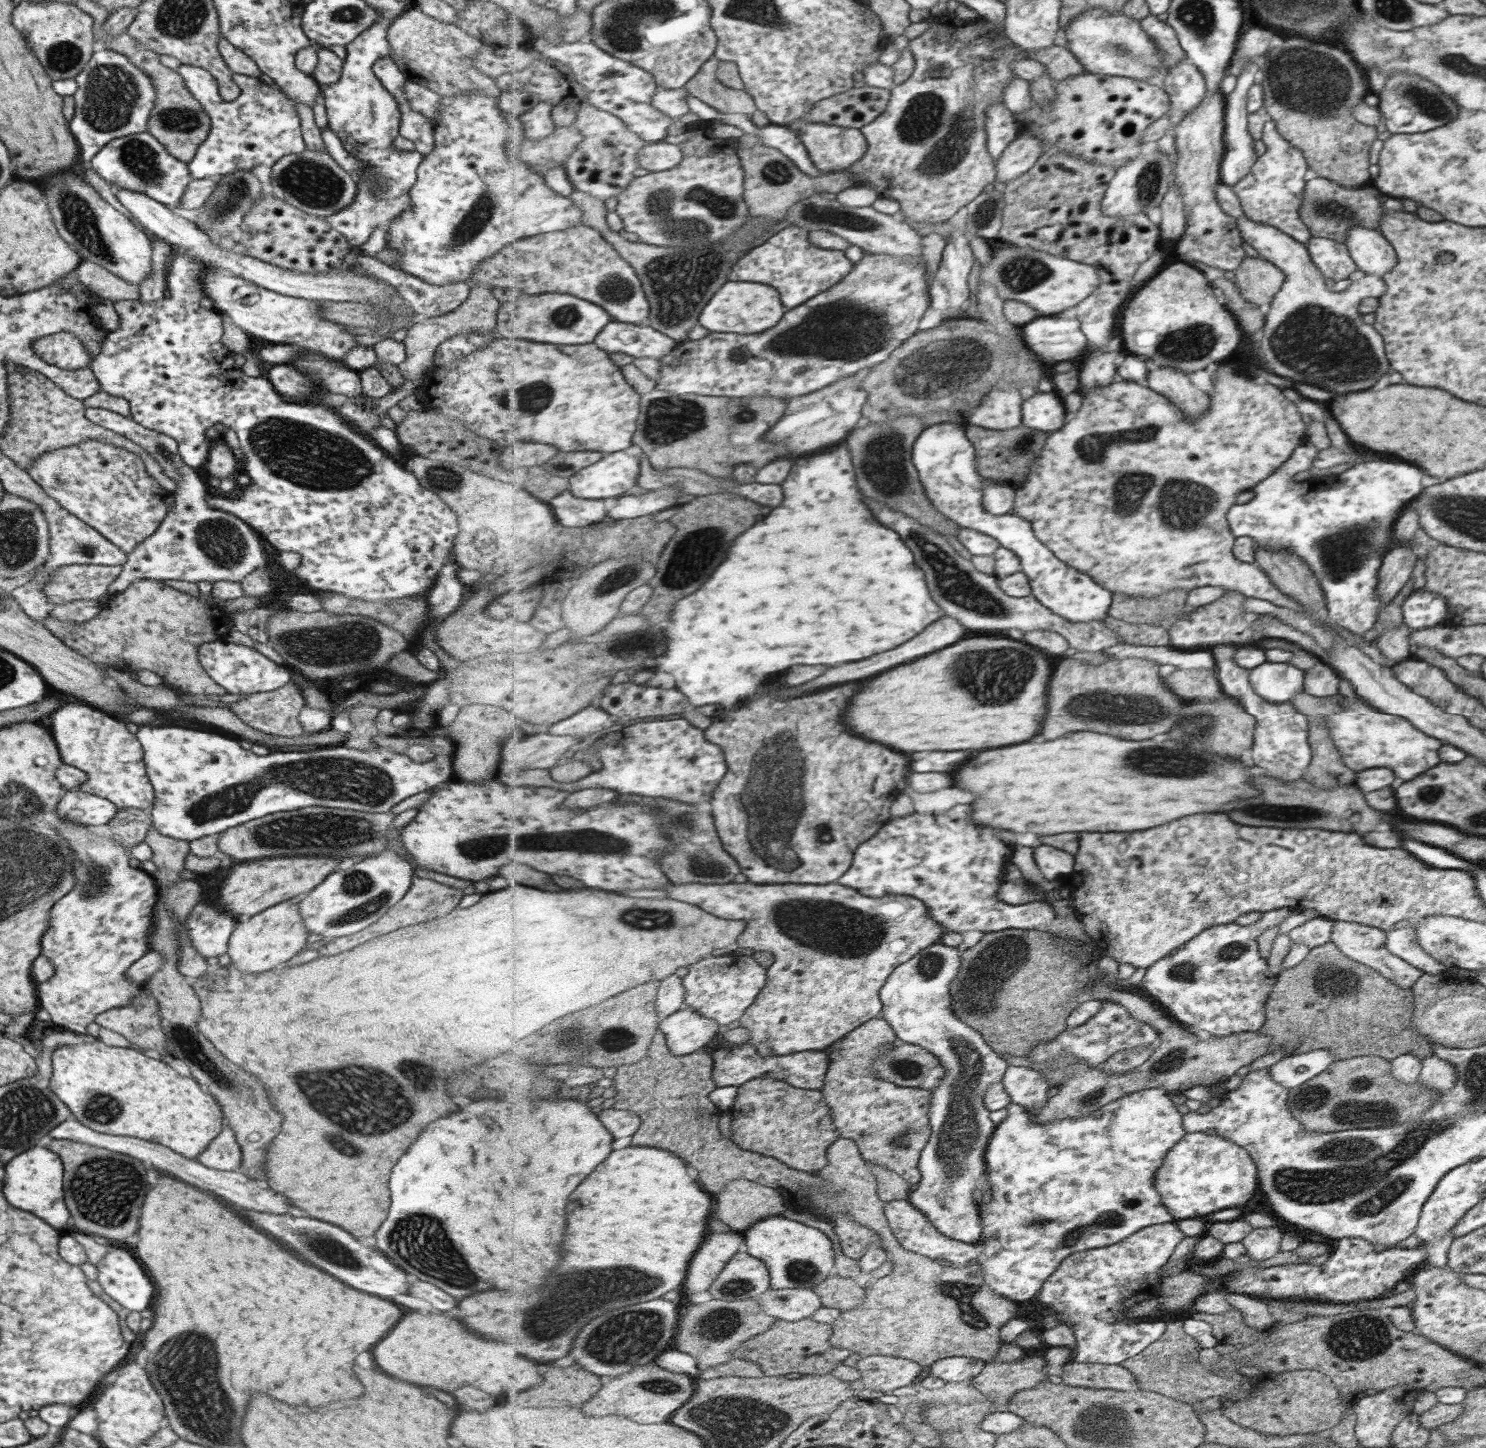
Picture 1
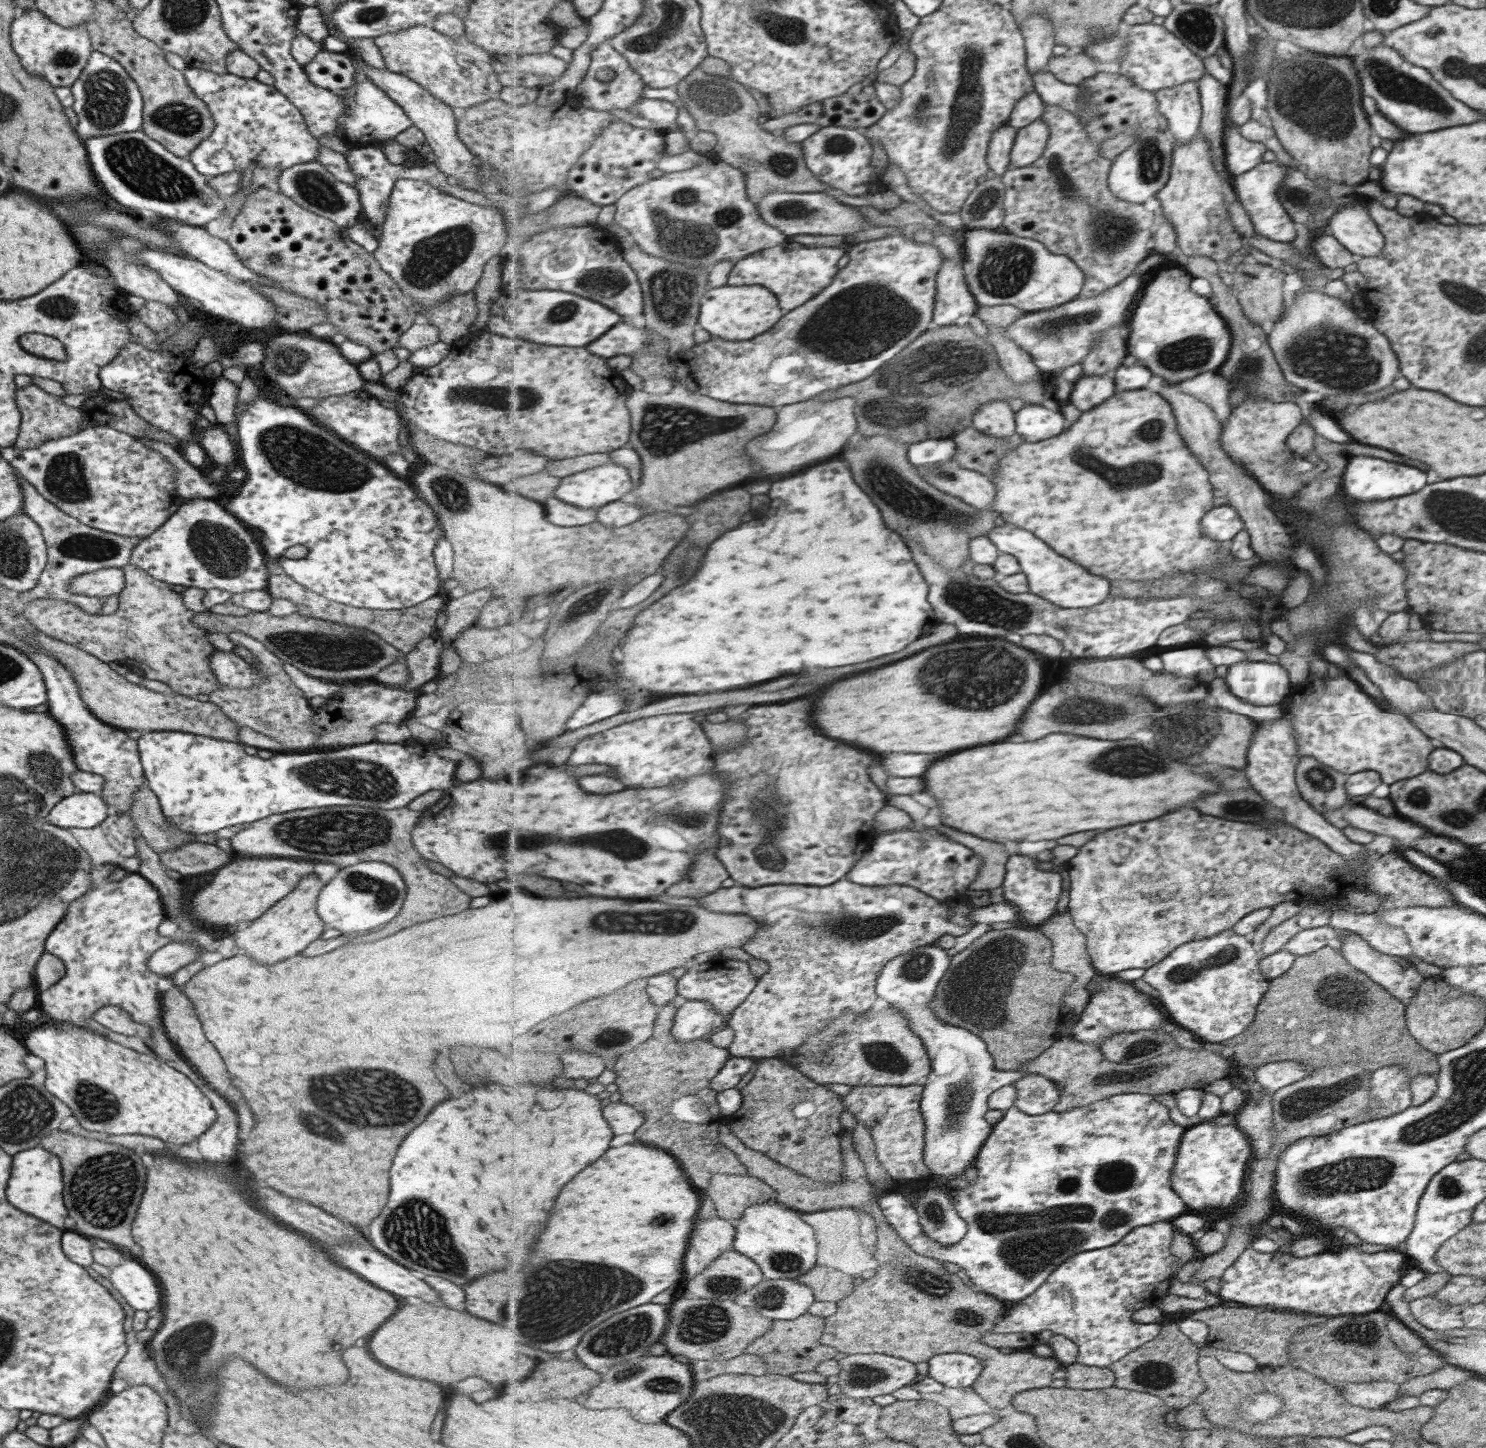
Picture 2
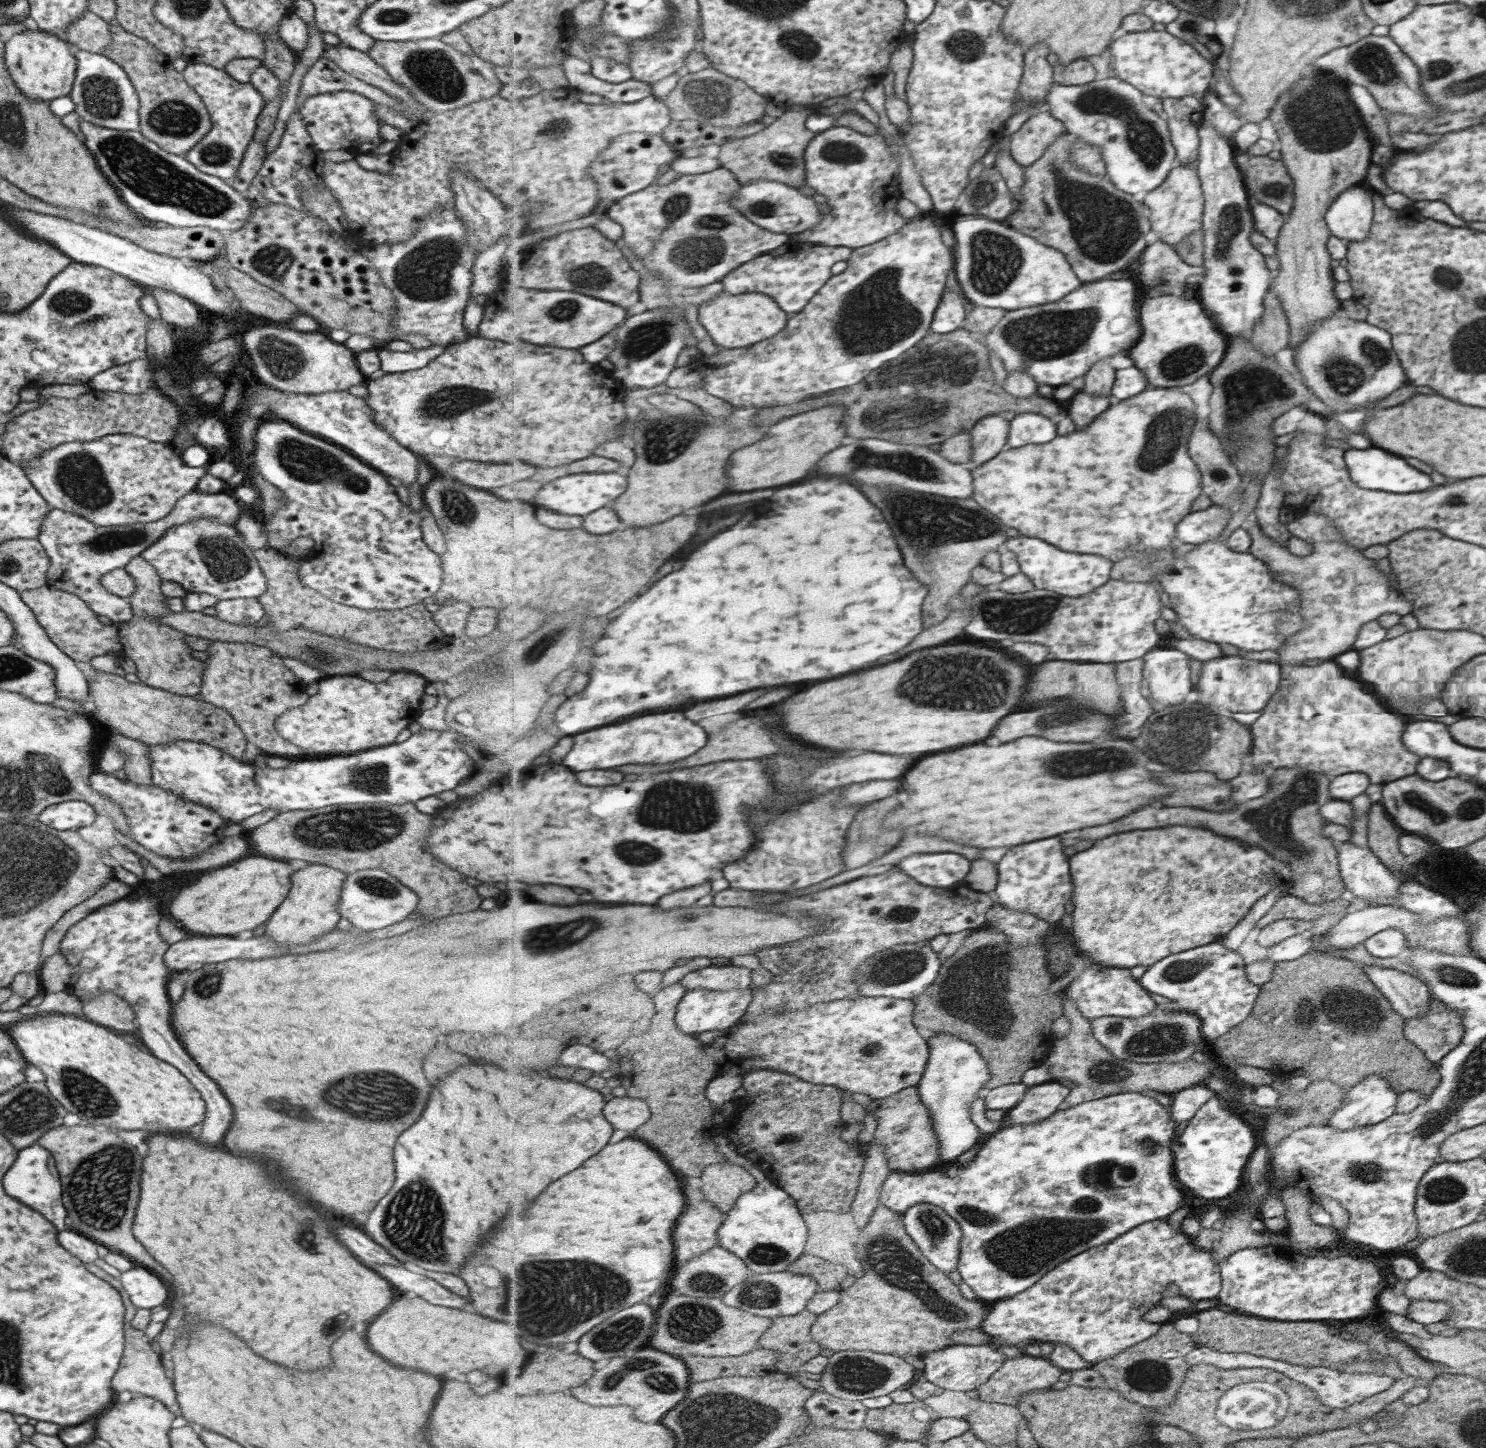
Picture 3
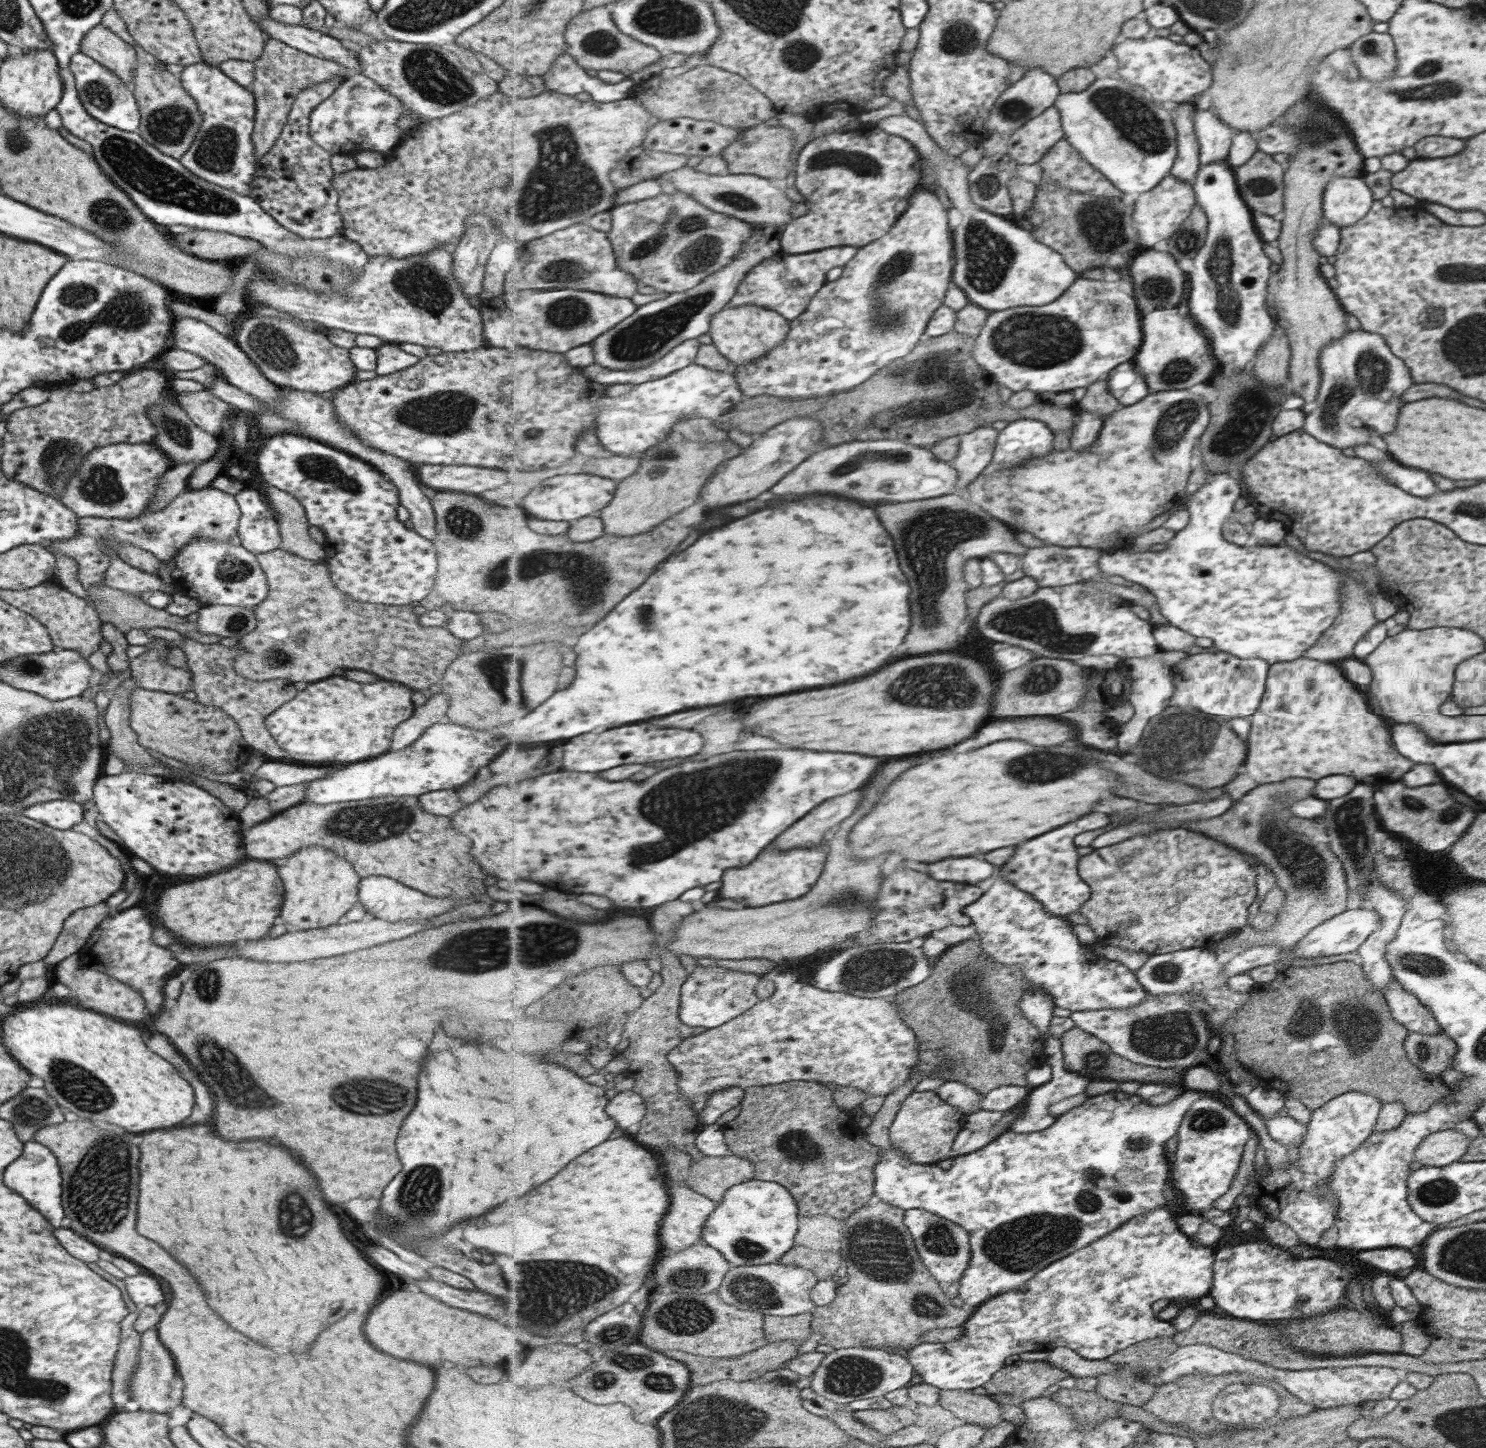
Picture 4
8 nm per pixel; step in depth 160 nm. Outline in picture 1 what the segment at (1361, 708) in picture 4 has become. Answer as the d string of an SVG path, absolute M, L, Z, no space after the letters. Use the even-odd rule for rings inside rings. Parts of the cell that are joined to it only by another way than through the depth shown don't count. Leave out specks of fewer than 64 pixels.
M1350 700L1347 708L1342 708L1326 716L1324 720L1328 734L1335 748L1341 754L1341 760L1351 770L1365 770L1365 768L1389 768L1401 780L1411 780L1417 774L1431 769L1440 762L1439 750L1443 744L1440 740L1427 736L1424 731L1417 730L1408 719L1400 716L1375 712L1375 708L1365 706L1363 700Z

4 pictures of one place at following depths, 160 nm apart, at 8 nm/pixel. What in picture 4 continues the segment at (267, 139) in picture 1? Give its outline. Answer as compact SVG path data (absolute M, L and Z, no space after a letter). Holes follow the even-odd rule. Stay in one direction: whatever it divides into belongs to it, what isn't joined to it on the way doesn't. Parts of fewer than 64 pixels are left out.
M197 63L184 66L179 77L183 90L196 102L202 114L202 123L189 148L179 162L197 178L235 193L251 195L251 182L256 177L258 161L253 154L251 134L254 121L254 96L225 76L216 66Z

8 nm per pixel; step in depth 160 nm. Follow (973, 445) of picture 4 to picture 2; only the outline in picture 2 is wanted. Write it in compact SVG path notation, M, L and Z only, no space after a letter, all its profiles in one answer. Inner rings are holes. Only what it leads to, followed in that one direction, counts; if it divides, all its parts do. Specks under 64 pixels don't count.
M1003 400L983 406L974 416L972 426L991 437L1010 437L1017 433L1016 413Z

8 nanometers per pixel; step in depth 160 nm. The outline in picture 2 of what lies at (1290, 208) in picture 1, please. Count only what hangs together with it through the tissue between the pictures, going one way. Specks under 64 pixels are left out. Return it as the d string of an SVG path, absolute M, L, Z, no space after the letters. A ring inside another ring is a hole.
M1278 159L1271 162L1260 162L1251 170L1244 174L1233 178L1236 199L1242 204L1250 218L1254 232L1266 236L1269 240L1275 242L1291 243L1295 238L1295 224L1291 222L1291 218L1281 206L1281 202L1277 199L1277 188L1281 181L1285 179L1286 168L1280 164Z

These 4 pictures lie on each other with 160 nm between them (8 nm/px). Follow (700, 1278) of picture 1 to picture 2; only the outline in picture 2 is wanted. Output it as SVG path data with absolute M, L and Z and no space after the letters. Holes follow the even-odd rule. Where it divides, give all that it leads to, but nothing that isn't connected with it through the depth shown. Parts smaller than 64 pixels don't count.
M721 1217L698 1219L689 1254L685 1258L687 1279L695 1278L726 1252L734 1249L735 1222Z

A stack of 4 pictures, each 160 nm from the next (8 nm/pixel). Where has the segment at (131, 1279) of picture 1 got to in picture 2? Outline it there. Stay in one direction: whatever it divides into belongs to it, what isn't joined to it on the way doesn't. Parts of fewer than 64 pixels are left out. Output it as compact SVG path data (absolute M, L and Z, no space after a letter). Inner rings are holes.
M125 1258L119 1264L108 1269L107 1280L117 1290L134 1311L149 1312L157 1306L161 1294L155 1284L155 1278L137 1262Z

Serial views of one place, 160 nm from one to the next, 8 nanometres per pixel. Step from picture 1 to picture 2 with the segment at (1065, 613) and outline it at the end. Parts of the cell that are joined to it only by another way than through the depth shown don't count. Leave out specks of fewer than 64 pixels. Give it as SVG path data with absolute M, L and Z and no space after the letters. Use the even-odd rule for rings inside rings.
M931 438L908 447L908 458L915 466L953 461L956 454L957 442L950 438ZM1005 523L998 526L988 534L993 544L998 546L1001 553L1016 556L1019 559L1023 572L1028 576L1030 592L1047 598L1049 602L1069 609L1084 609L1100 605L1112 594L1112 581L1100 574L1093 574L1081 566L1079 562L1073 562L1071 558L1065 558L1033 534L1033 531L1020 526Z

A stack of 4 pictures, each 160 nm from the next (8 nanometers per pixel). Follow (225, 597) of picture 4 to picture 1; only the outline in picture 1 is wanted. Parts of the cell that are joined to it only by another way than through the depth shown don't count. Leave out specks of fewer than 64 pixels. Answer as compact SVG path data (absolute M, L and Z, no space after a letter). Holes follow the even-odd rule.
M84 408L85 419L93 424L112 430L136 443L151 454L161 467L162 473L176 484L173 502L159 526L145 540L142 540L126 555L121 572L107 587L111 596L127 588L133 579L154 581L183 580L183 582L240 582L246 575L265 564L263 548L258 533L245 522L227 512L213 510L205 503L206 487L197 477L195 470L183 464L178 455L176 443L169 436L143 428L129 417L103 410Z

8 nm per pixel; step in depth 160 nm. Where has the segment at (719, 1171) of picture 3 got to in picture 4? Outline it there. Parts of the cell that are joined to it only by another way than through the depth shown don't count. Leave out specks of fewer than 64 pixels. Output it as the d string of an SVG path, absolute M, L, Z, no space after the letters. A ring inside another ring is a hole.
M705 1155L699 1160L691 1161L689 1170L685 1183L718 1203L733 1186L756 1178L756 1166L751 1160L736 1155Z

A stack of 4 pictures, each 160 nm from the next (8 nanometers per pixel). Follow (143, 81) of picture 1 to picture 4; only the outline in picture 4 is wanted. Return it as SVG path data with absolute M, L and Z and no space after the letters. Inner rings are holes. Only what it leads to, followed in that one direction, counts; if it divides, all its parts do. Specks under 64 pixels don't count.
M81 51L71 55L71 72L74 78L74 87L85 112L103 125L112 126L125 132L136 132L139 124L140 114L136 100L131 89L121 82L109 69L95 62L89 55Z

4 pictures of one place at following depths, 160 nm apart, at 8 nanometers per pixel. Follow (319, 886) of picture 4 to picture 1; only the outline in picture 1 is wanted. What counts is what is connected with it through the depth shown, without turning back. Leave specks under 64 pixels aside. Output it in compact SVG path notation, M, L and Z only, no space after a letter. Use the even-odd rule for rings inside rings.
M303 893L278 902L259 914L245 918L243 922L237 921L227 941L226 953L230 958L230 964L241 972L257 974L271 970L281 962L284 964L297 952L301 952L309 934L298 913L299 900L305 898L305 895L306 893Z

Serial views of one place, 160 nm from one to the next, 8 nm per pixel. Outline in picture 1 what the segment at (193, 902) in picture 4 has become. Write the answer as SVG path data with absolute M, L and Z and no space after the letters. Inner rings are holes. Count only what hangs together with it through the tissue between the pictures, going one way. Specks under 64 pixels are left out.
M271 858L271 860L253 860L247 864L235 866L221 884L217 904L231 912L231 916L252 917L278 902L308 893L319 885L328 874L337 867L337 858Z

